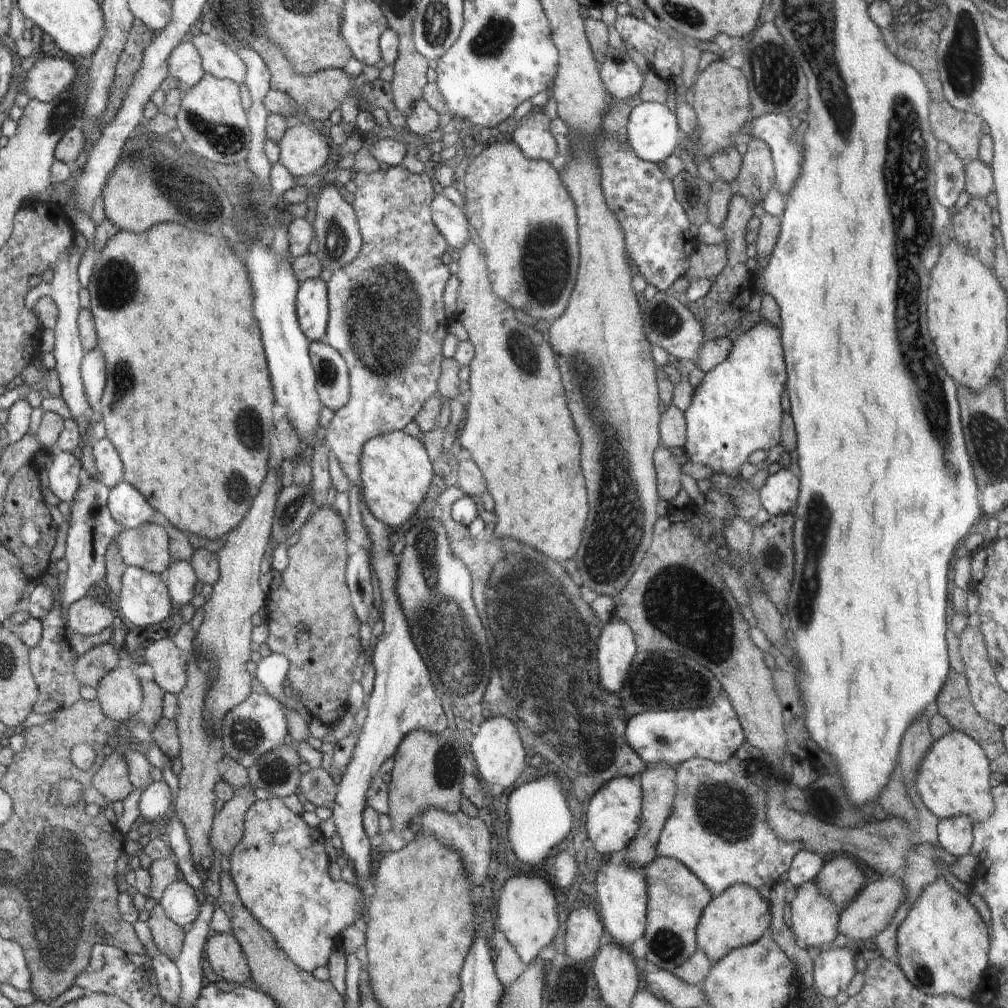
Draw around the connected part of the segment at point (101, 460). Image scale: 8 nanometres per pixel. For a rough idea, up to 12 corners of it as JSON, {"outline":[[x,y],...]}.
{"outline":[[107,437],[95,439],[98,476],[111,489],[124,481],[122,457]]}

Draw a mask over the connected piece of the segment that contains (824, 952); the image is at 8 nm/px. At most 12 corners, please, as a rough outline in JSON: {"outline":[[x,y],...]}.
{"outline":[[841,941],[813,961],[820,999],[846,991],[856,953]]}

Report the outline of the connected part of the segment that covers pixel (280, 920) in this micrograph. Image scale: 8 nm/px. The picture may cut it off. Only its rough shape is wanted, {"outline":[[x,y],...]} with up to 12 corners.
{"outline":[[278,797],[234,847],[243,904],[306,972],[364,917],[328,837]]}

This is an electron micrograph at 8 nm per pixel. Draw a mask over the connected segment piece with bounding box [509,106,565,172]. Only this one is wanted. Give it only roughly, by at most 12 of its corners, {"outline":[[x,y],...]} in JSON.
{"outline":[[533,106],[509,135],[532,160],[560,172],[551,120]]}

